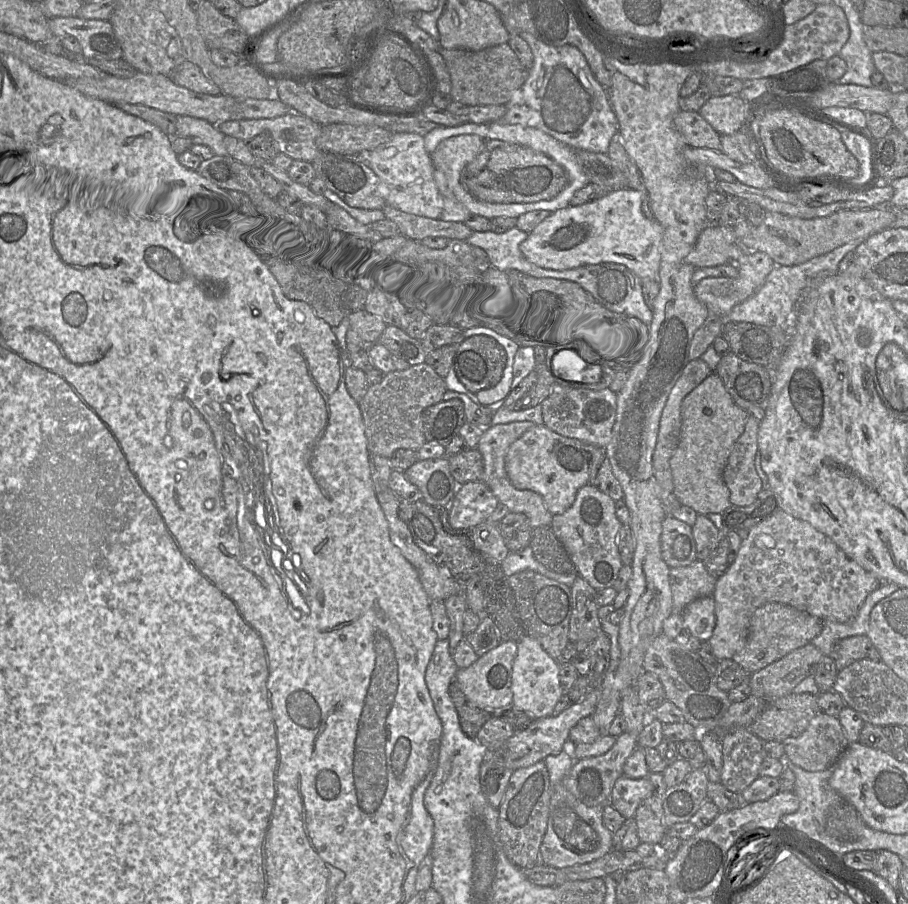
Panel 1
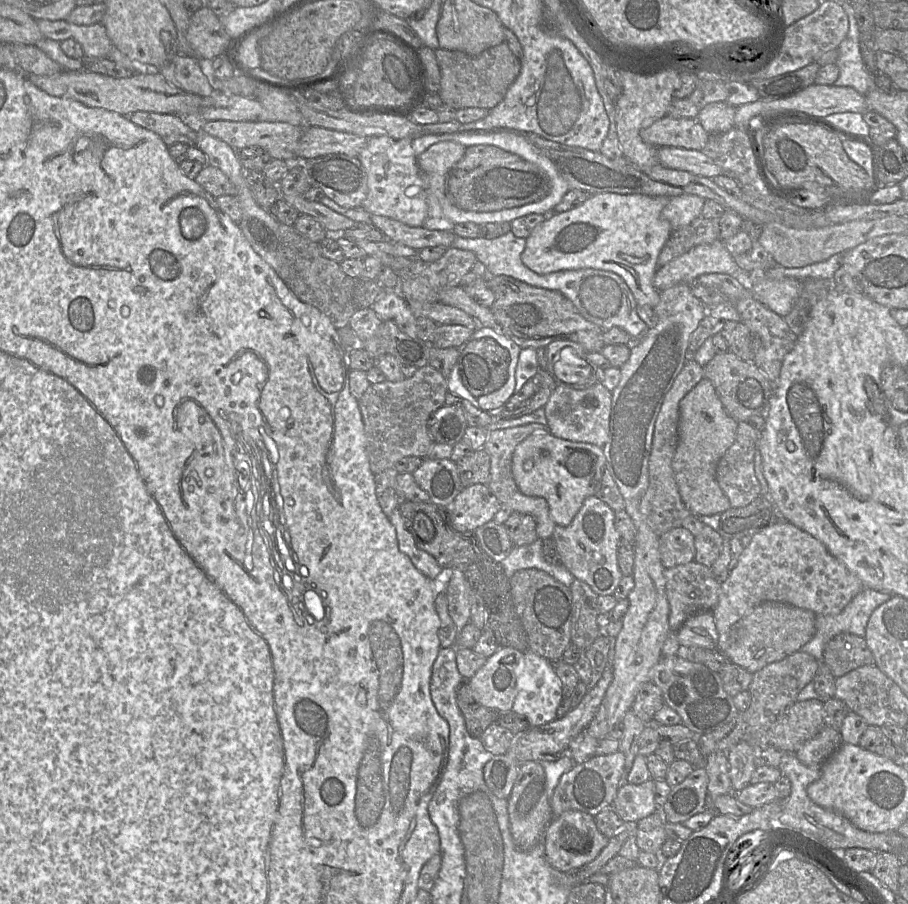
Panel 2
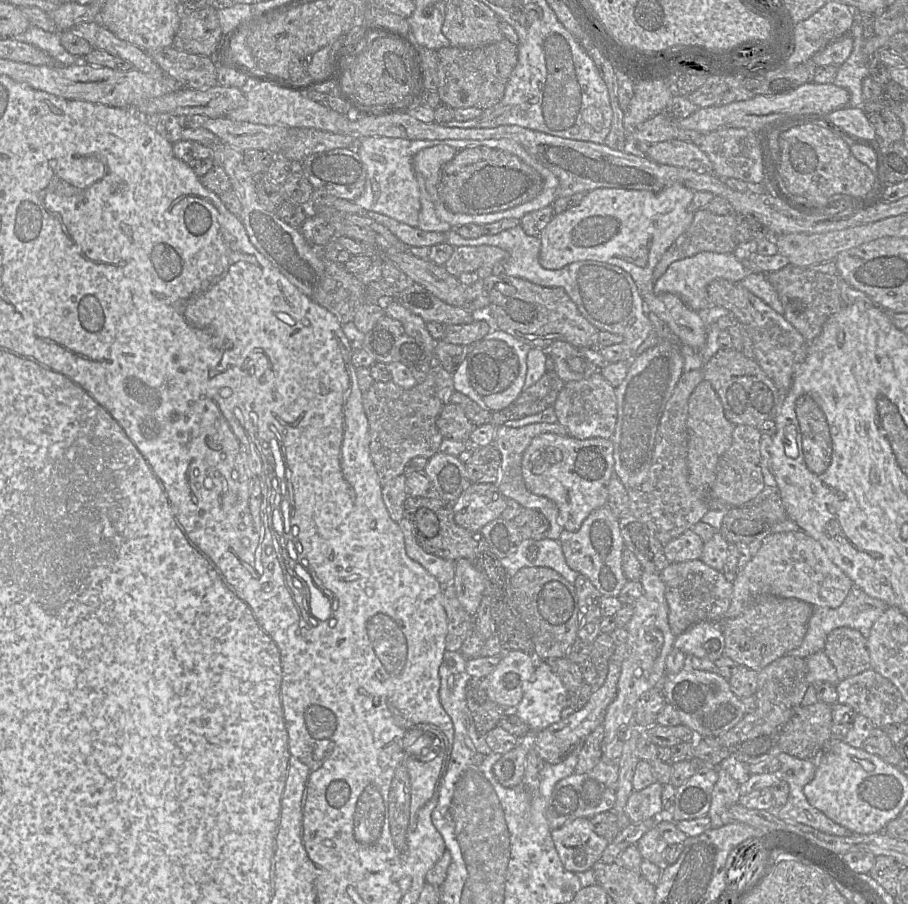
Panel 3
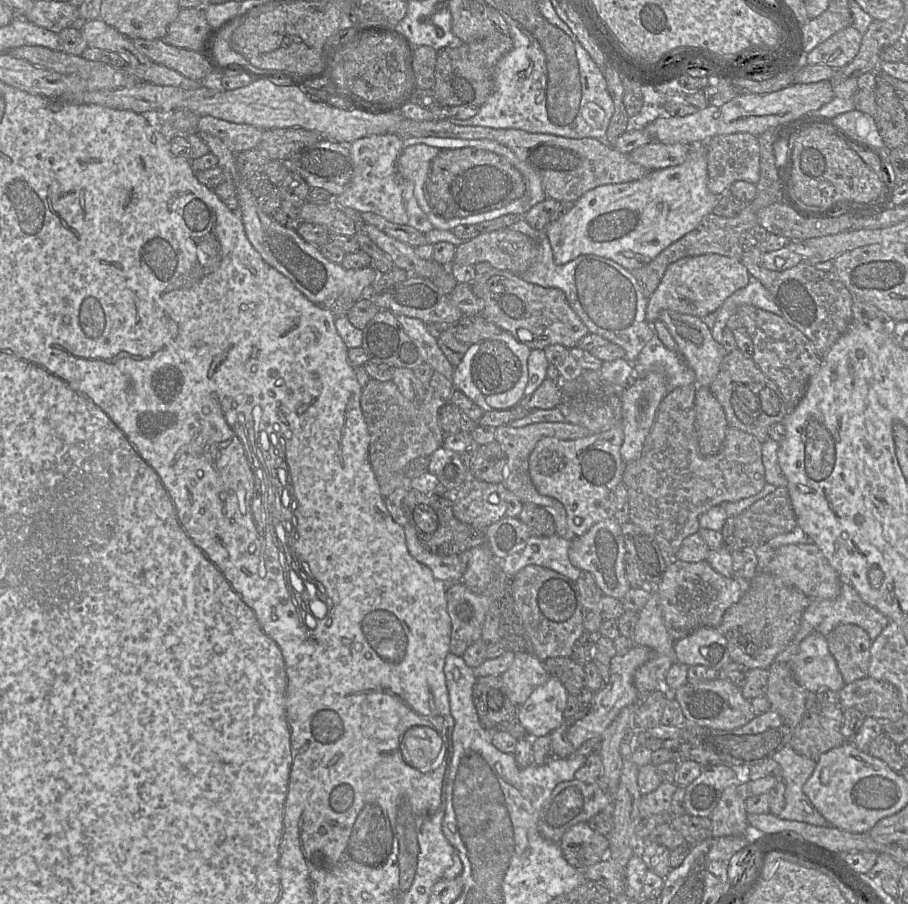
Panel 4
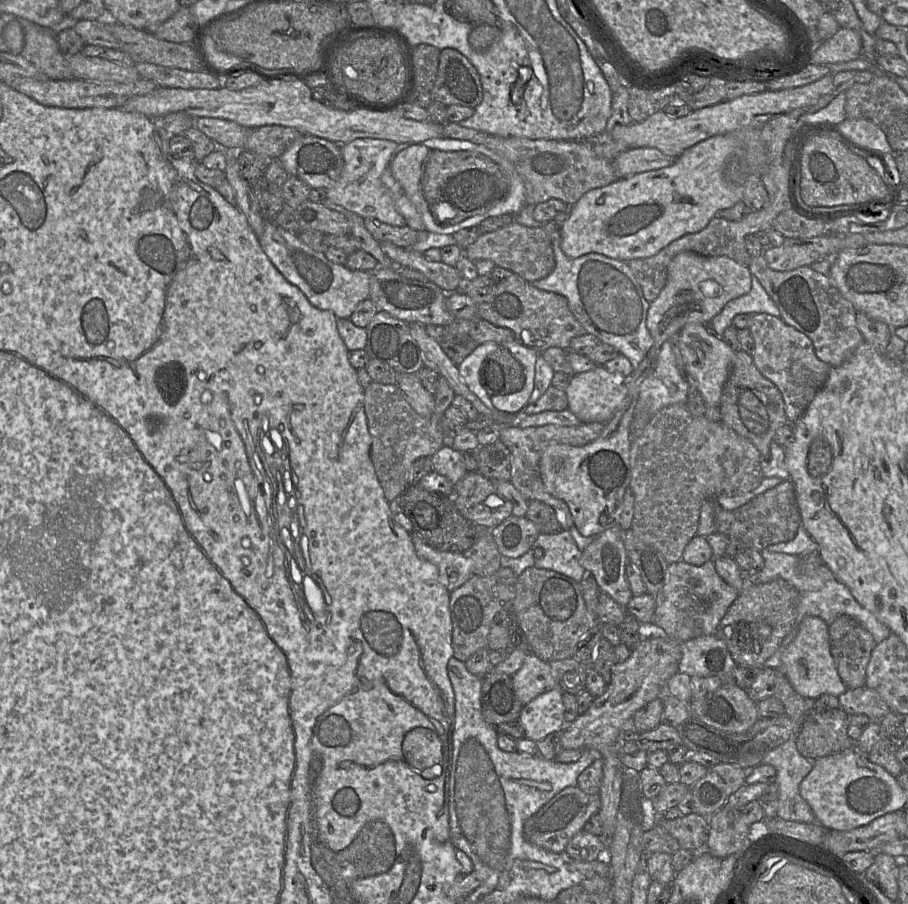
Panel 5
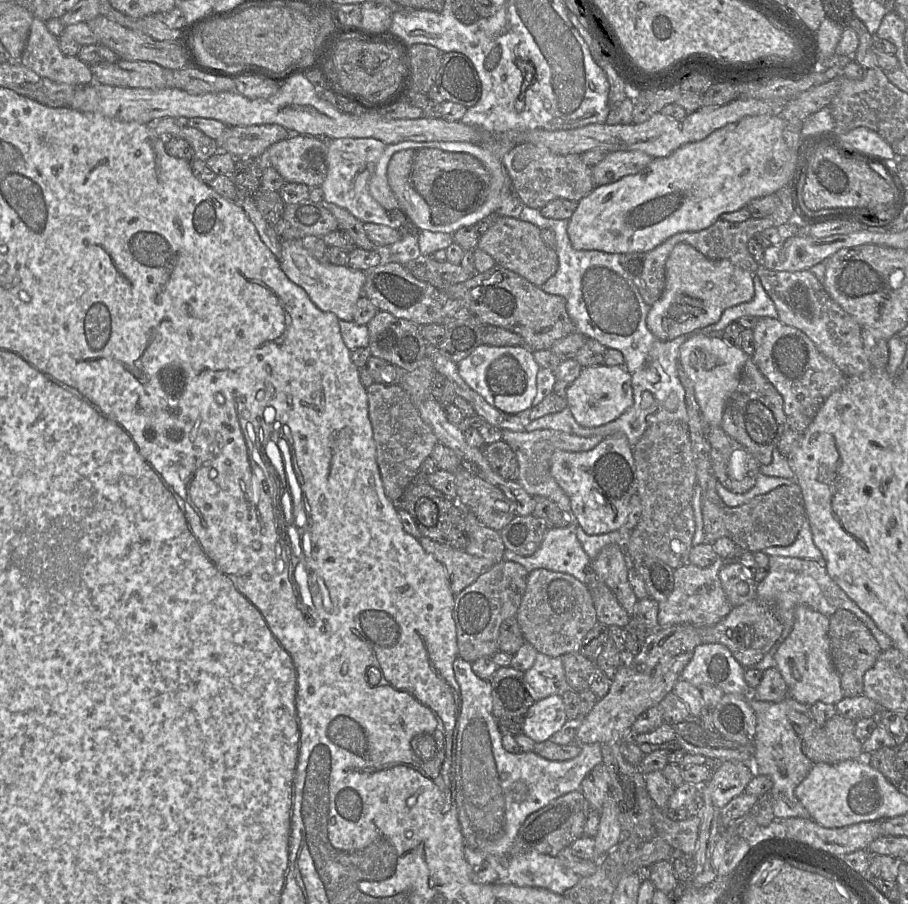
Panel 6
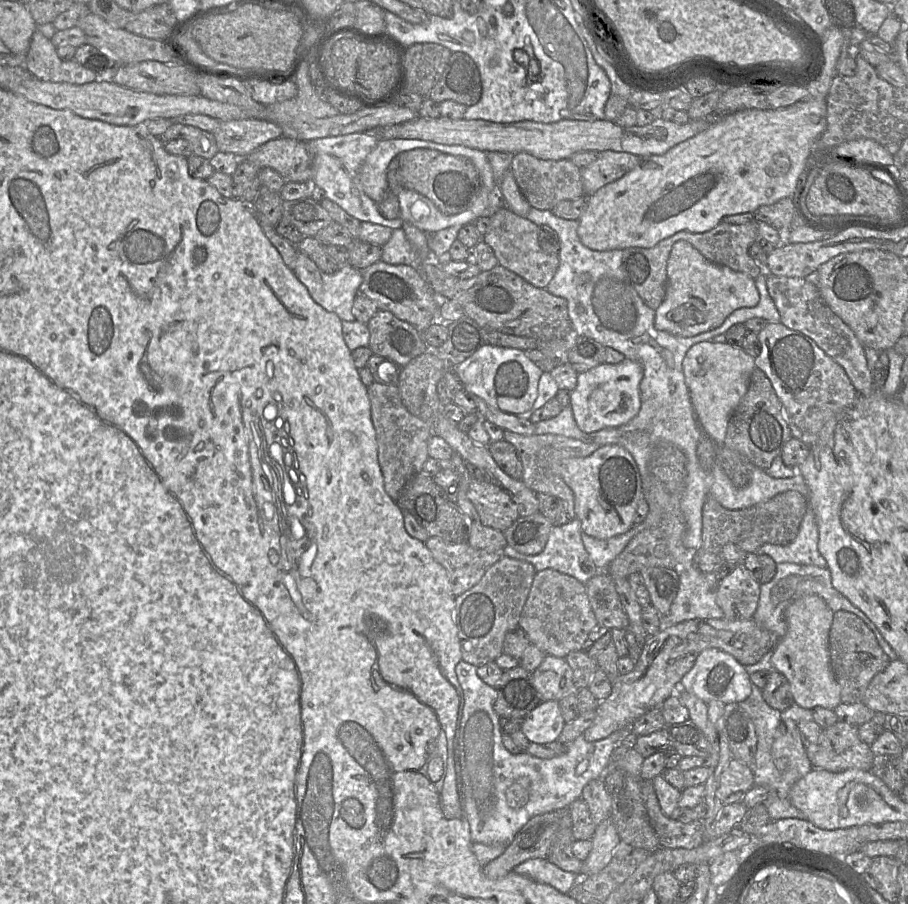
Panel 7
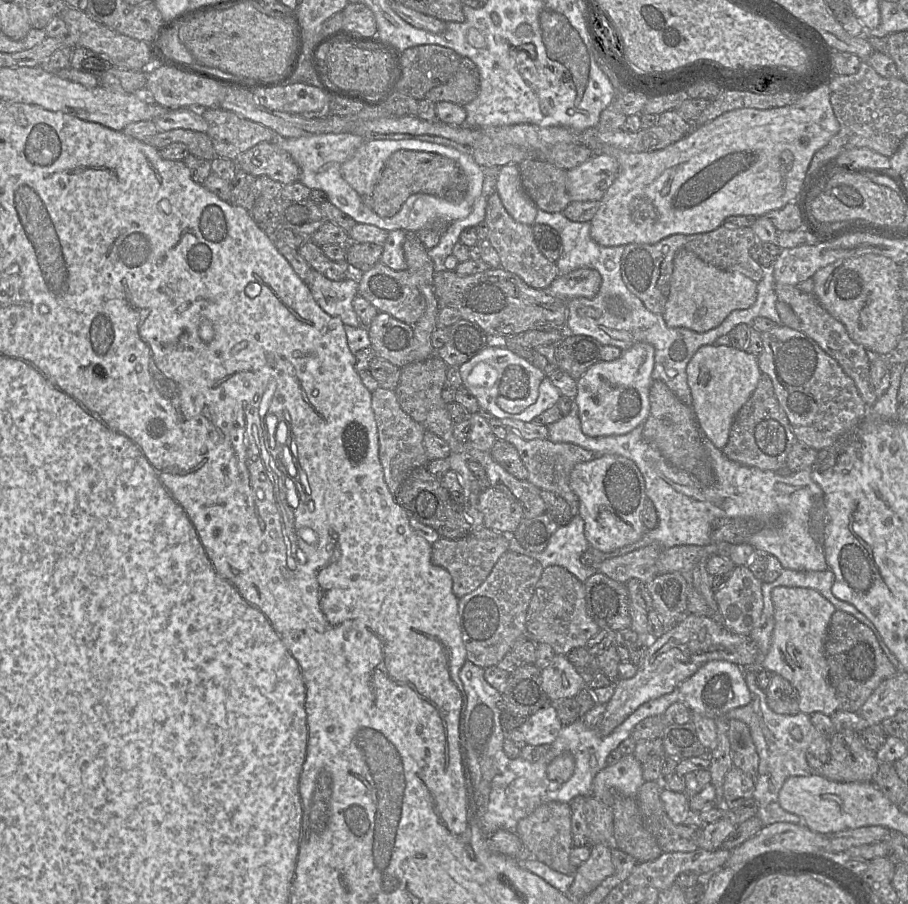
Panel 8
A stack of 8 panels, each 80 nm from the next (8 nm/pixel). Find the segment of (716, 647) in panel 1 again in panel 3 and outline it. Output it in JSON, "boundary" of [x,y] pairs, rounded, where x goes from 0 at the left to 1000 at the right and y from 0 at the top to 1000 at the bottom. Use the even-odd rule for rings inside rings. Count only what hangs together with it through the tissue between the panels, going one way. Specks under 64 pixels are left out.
{"boundary":[[[885,587],[850,590],[839,597],[835,611],[813,633],[797,686],[814,681],[835,659],[877,662],[895,671],[922,673],[941,648],[939,643],[911,615],[905,603]]]}

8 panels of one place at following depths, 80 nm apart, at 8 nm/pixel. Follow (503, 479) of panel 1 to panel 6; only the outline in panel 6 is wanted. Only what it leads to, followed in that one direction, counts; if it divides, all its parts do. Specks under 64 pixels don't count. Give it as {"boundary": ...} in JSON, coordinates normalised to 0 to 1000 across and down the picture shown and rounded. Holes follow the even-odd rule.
{"boundary":[[[553,475],[553,487],[566,499],[570,511],[569,533],[585,549],[599,549],[610,554],[626,572],[626,577],[634,579],[629,564],[628,552],[615,537],[606,522],[607,506],[612,499],[641,500],[653,497],[665,483],[641,483],[608,475],[593,475],[588,477],[563,477]]]}

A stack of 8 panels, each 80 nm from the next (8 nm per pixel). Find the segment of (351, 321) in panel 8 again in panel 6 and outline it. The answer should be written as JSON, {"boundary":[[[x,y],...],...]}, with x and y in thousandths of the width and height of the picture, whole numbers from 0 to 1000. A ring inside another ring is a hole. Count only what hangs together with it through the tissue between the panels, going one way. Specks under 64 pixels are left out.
{"boundary":[[[311,265],[307,289],[316,306],[333,317],[354,344],[366,345],[373,354],[389,355],[392,335],[400,326],[403,301],[383,293],[355,292],[333,271],[331,265]]]}

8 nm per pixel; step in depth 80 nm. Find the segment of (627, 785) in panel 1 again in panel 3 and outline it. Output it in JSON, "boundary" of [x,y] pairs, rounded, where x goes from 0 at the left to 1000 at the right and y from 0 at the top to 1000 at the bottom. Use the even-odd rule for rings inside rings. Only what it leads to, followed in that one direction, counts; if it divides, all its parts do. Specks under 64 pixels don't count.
{"boundary":[[[722,864],[705,875],[696,876],[688,893],[695,912],[715,906],[724,907],[726,903],[731,903],[728,888],[729,873],[730,867]]]}

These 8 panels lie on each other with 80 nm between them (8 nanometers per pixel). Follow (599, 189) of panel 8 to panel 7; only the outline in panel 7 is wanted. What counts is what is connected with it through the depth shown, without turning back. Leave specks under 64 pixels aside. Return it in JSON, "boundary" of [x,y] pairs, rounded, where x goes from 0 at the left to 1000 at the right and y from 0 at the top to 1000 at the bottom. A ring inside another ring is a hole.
{"boundary":[[[660,168],[654,179],[640,186],[644,217],[650,217],[664,206],[683,198],[699,186],[705,176],[706,173],[691,168]]]}

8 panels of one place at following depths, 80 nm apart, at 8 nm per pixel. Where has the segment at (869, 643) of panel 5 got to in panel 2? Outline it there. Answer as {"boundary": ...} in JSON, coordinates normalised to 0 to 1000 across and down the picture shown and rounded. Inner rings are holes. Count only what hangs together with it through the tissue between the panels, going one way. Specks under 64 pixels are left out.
{"boundary":[[[924,700],[909,713],[906,732],[920,750],[952,736],[961,736],[963,726],[949,704]]]}

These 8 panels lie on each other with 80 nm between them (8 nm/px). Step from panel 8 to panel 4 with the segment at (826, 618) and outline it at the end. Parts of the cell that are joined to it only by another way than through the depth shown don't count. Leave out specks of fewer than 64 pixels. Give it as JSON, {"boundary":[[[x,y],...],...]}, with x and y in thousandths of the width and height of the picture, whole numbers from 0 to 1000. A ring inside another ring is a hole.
{"boundary":[[[902,699],[890,702],[881,710],[879,721],[871,728],[869,735],[877,753],[890,765],[899,767],[904,761],[924,765],[931,758],[922,733],[913,719],[911,704]]]}

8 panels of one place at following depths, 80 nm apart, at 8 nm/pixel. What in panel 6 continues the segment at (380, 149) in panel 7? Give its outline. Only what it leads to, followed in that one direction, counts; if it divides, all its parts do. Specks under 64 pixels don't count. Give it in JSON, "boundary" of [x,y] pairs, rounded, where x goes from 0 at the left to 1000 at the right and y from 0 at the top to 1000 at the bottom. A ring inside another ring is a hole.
{"boundary":[[[445,156],[437,159],[428,159],[425,160],[422,170],[416,177],[406,199],[406,212],[427,235],[439,230],[439,225],[427,202],[426,186],[431,174],[443,166],[459,166],[464,164],[471,164],[471,157]]]}

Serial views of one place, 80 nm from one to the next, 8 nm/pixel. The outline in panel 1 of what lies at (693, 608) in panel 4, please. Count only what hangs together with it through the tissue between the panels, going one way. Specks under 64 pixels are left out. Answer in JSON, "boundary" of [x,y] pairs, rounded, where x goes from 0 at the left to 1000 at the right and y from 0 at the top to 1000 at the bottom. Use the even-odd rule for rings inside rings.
{"boundary":[[[767,619],[759,626],[738,628],[738,649],[741,677],[751,678],[768,662],[784,659],[790,640],[778,631],[774,621]]]}

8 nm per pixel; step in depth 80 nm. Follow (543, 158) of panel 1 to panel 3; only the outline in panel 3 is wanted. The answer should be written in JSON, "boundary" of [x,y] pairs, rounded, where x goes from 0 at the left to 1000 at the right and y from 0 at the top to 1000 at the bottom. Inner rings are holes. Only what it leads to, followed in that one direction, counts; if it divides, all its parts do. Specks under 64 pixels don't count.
{"boundary":[[[535,162],[503,167],[485,189],[481,210],[502,237],[529,238],[555,233],[589,220],[598,210],[598,196],[572,174]]]}

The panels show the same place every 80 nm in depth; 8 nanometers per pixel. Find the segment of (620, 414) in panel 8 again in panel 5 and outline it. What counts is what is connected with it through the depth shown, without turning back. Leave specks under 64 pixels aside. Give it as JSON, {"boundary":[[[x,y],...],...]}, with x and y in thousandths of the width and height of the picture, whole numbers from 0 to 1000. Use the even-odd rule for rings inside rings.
{"boundary":[[[656,405],[646,412],[632,414],[622,430],[626,452],[642,468],[669,468],[692,436],[688,418],[683,412],[671,412],[664,405]]]}

